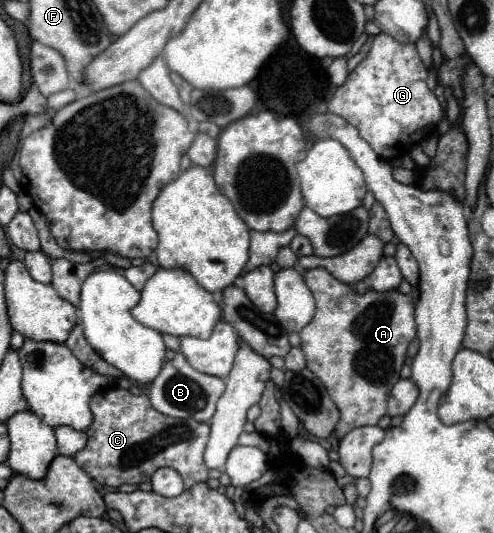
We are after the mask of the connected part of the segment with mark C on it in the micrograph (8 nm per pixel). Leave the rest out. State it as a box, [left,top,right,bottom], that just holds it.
[74,387,210,487]

